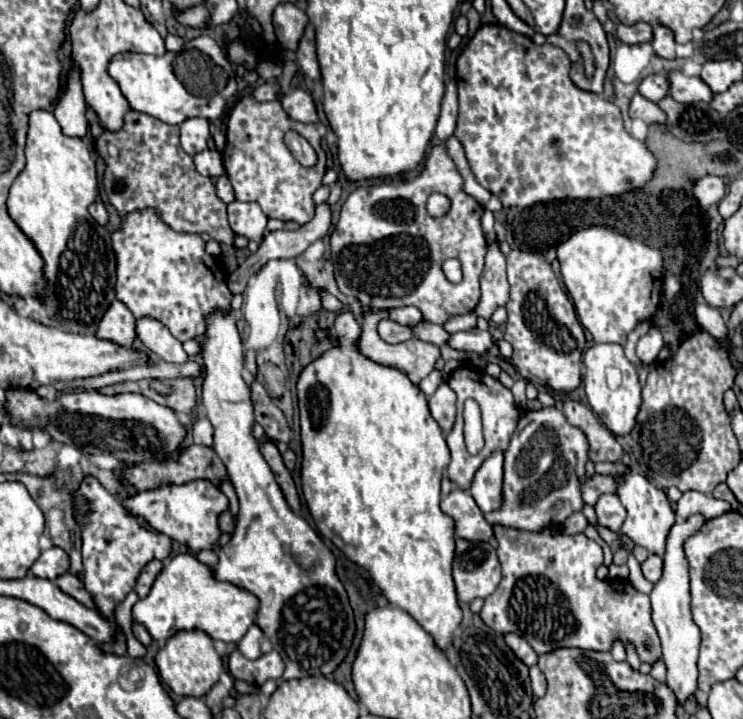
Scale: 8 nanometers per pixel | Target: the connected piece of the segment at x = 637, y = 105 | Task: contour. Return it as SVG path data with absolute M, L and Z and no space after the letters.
M635 94L635 96L631 98L629 116L631 116L631 118L639 118L639 120L643 120L643 122L647 122L647 124L653 124L653 122L663 124L663 122L665 122L663 110L661 110L655 102L643 98L641 94Z

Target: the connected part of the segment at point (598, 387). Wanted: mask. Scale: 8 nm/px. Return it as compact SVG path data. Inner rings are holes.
M593 344L583 354L583 386L593 412L601 418L601 422L615 434L615 436L629 436L635 428L635 418L641 408L641 384L637 376L637 368L625 358L623 348L619 344ZM617 368L621 372L619 388L611 390L607 382L607 370Z

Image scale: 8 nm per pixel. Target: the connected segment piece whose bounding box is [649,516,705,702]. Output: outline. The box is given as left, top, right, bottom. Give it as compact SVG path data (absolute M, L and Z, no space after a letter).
M699 516L699 520L681 520L681 522L675 522L673 528L669 528L667 548L665 548L665 556L663 556L663 576L653 586L653 592L649 594L651 610L653 610L653 624L659 632L661 644L663 644L663 660L667 666L667 684L675 692L679 702L683 702L697 688L697 654L699 654L699 642L701 642L699 628L697 628L697 624L693 624L691 610L689 610L689 600L691 600L689 562L685 560L683 544L695 532L699 532L703 522L705 522L703 516Z

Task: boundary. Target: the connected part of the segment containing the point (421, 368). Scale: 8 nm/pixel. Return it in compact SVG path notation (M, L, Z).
M375 309L369 310L365 316L363 316L363 324L361 324L361 336L357 340L357 350L377 362L377 364L385 364L385 366L395 366L399 370L403 370L407 374L407 378L413 382L413 384L419 384L433 368L435 368L435 362L437 358L441 356L439 354L439 348L435 344L429 344L429 342L423 342L419 338L413 338L413 340L407 340L407 342L401 342L401 344L387 344L379 338L377 334L377 324L379 320L388 317L388 310L385 309Z

